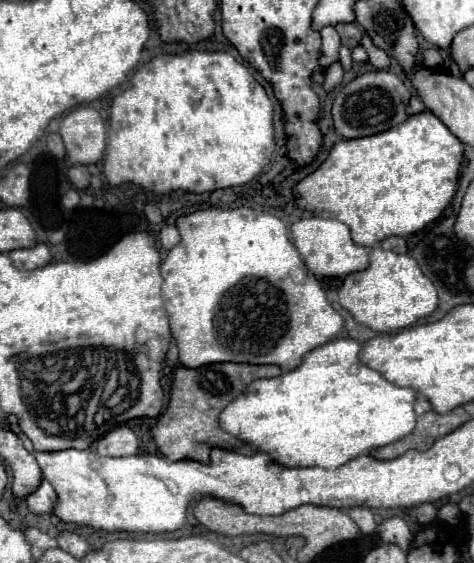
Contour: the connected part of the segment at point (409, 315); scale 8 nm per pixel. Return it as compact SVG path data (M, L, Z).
M384 248L370 250L370 266L364 272L354 272L344 278L338 290L340 306L346 308L356 322L372 328L374 332L396 332L414 322L428 318L438 308L438 292L428 276L422 274L412 256L396 254Z

